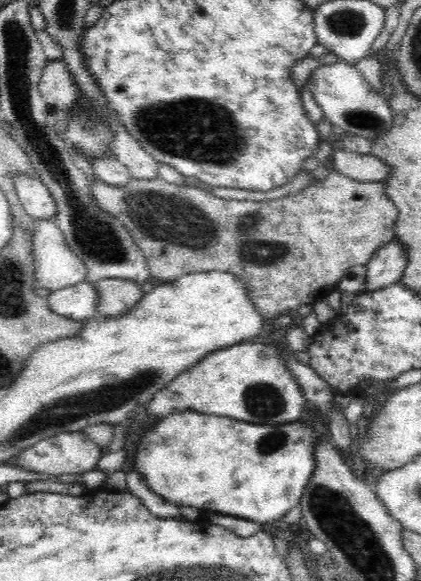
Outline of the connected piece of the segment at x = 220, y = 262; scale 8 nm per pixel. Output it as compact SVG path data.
M337 171L329 172L325 179L322 181L315 180L298 193L293 193L280 199L265 201L226 200L215 197L212 192L169 183L160 177L153 180L131 178L131 180L129 180L125 186L121 186L121 188L109 186L100 179L91 181L89 185L91 185L91 191L93 191L95 203L97 203L105 213L109 213L112 217L117 217L117 219L121 220L125 228L131 233L131 237L135 239L135 243L141 247L141 252L145 255L147 265L149 265L149 276L159 278L159 280L164 280L169 283L184 274L195 272L221 271L231 273L239 277L247 286L250 286L249 297L251 297L251 301L255 303L257 311L259 311L259 314L261 314L264 319L273 319L286 310L297 310L297 308L303 306L303 304L313 305L316 301L321 300L321 298L325 298L335 289L335 286L339 285L339 282L346 276L346 272L351 266L367 266L369 260L373 258L373 254L377 252L377 249L394 239L393 226L395 226L399 214L399 210L393 206L393 201L387 197L385 183L361 182Z

